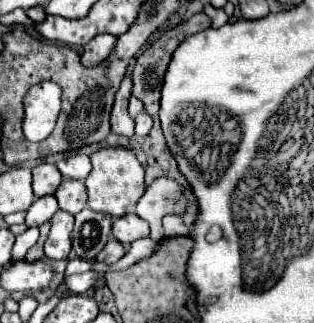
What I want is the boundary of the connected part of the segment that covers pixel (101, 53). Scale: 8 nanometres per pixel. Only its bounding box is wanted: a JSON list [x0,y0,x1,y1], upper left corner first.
[82,34,116,68]

